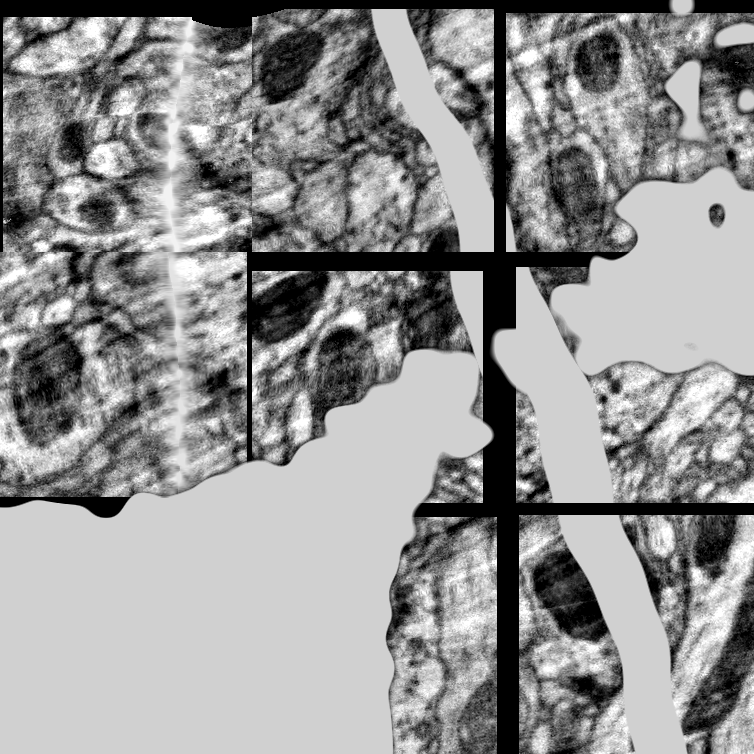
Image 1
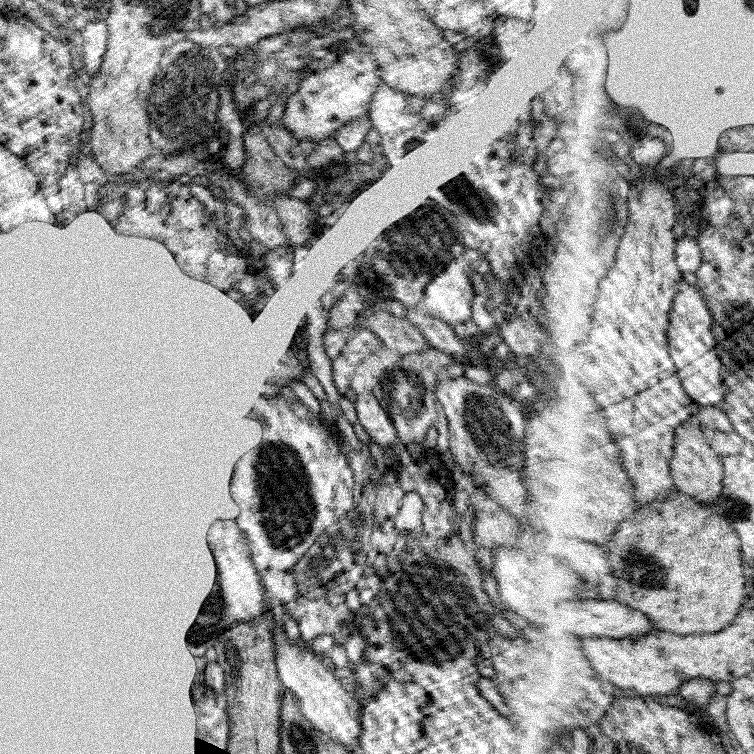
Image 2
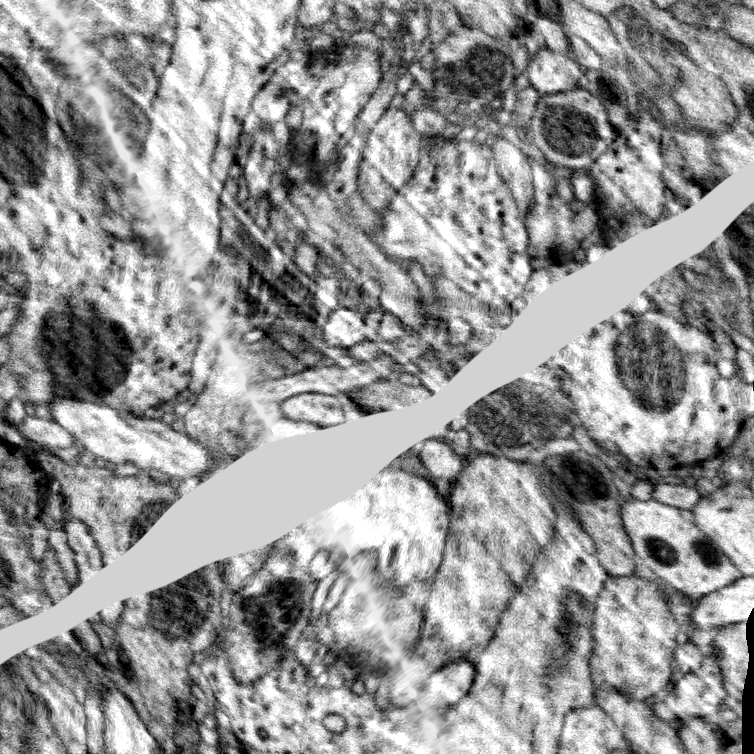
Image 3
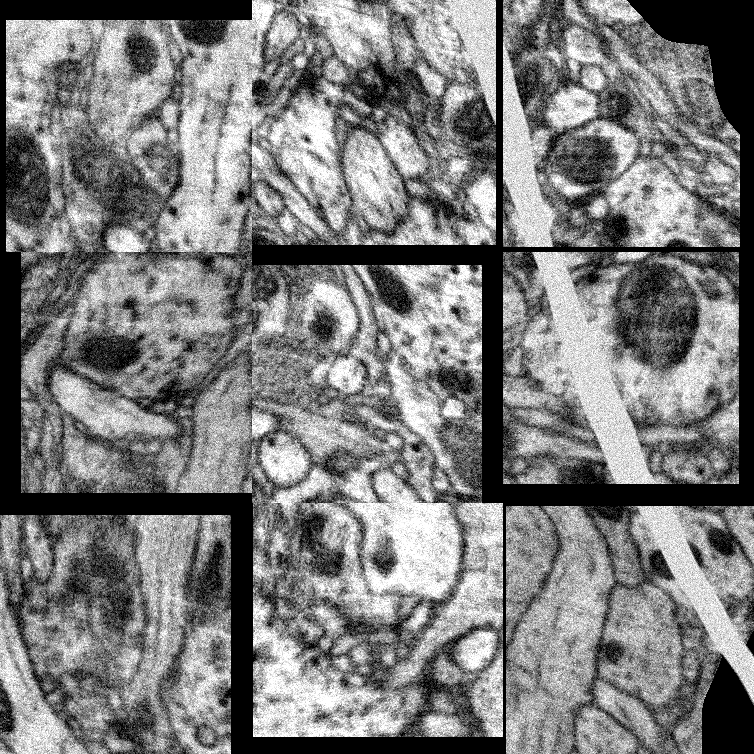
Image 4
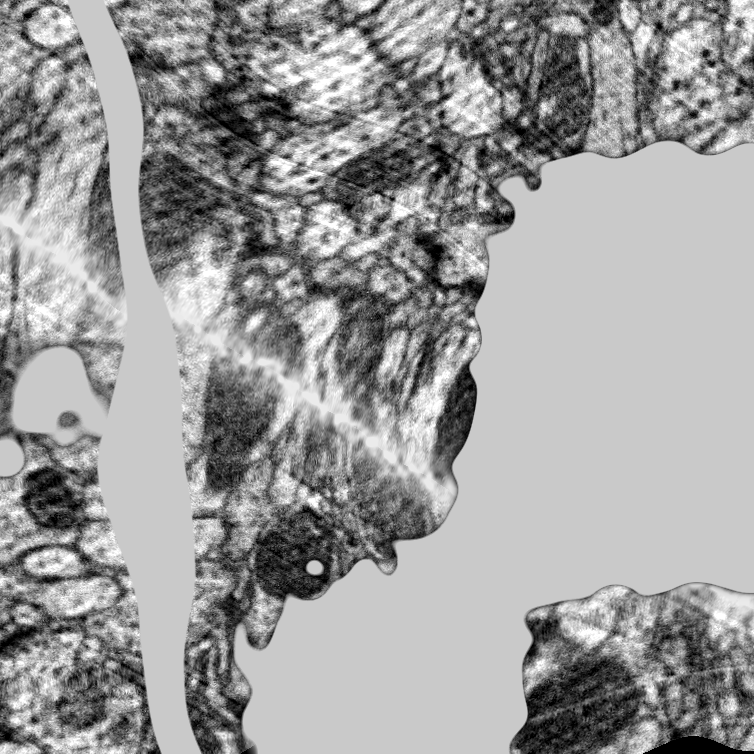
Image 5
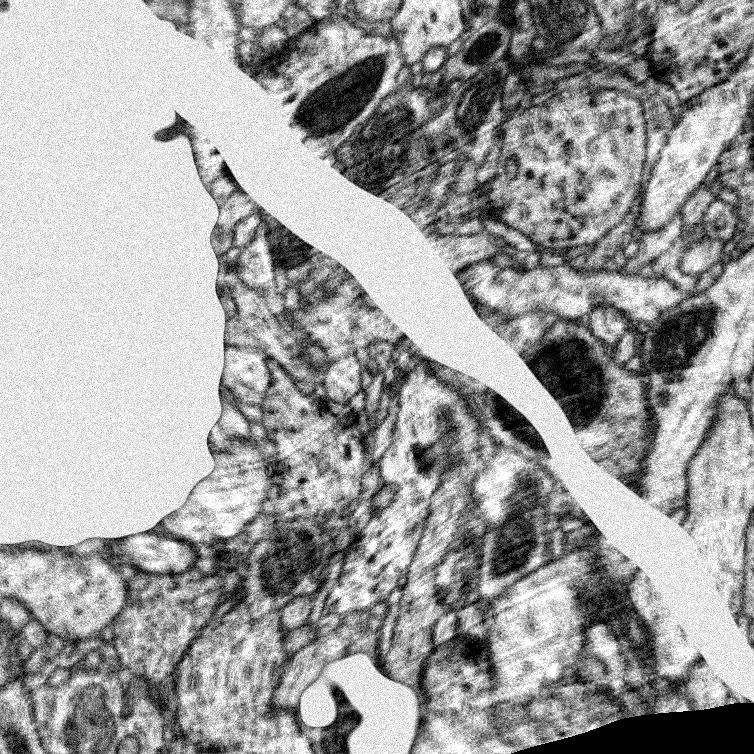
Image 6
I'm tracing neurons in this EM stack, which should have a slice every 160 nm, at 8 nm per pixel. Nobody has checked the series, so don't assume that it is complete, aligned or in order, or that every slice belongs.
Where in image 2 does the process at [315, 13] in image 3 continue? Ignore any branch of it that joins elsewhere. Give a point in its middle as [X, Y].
[309, 7]

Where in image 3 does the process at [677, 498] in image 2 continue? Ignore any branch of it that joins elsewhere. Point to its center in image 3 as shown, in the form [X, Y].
[636, 634]

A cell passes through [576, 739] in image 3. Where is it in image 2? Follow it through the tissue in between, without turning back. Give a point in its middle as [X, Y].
[656, 665]

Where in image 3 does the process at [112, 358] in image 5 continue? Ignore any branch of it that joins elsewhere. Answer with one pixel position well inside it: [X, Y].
[496, 509]

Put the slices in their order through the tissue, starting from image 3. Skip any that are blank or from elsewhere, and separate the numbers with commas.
3, 4, 1, 6, 2, 5

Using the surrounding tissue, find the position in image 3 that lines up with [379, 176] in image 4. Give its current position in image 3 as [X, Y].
[388, 134]

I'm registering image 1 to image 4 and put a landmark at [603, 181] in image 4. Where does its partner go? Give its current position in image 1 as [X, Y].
[90, 231]

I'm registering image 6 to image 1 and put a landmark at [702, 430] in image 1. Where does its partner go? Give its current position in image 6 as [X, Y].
[664, 241]

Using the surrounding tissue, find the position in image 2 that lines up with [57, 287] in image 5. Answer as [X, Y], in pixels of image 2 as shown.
[626, 330]

